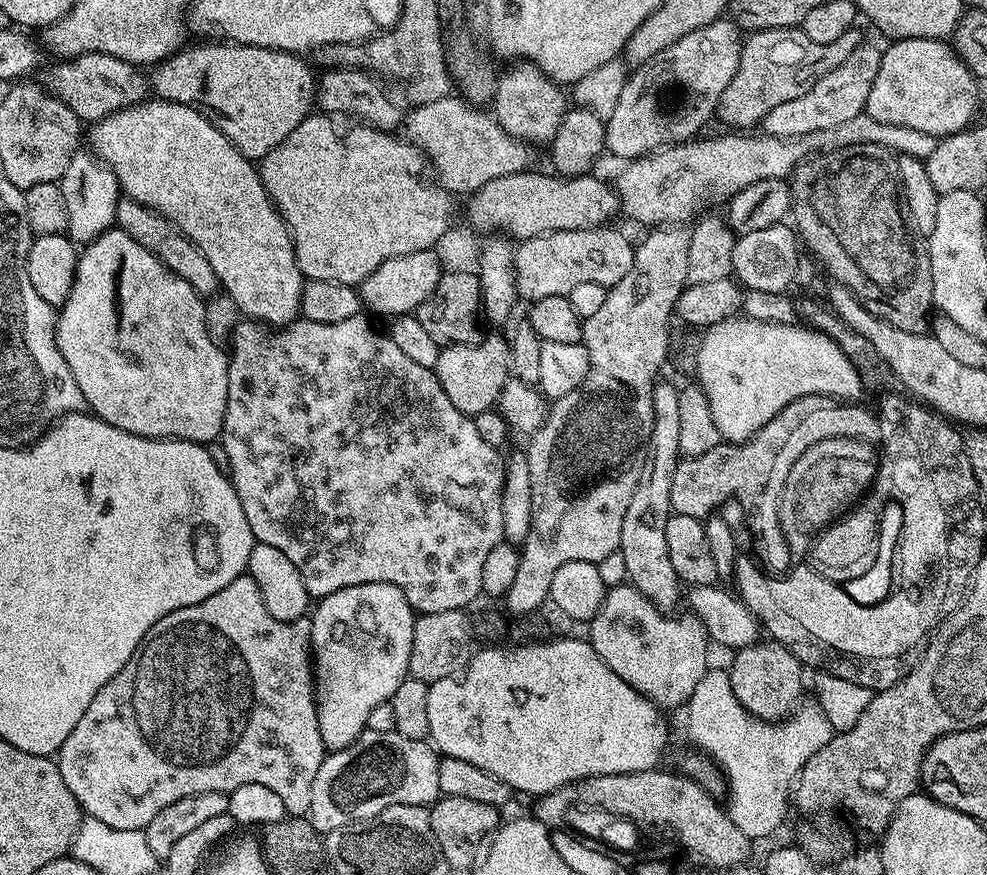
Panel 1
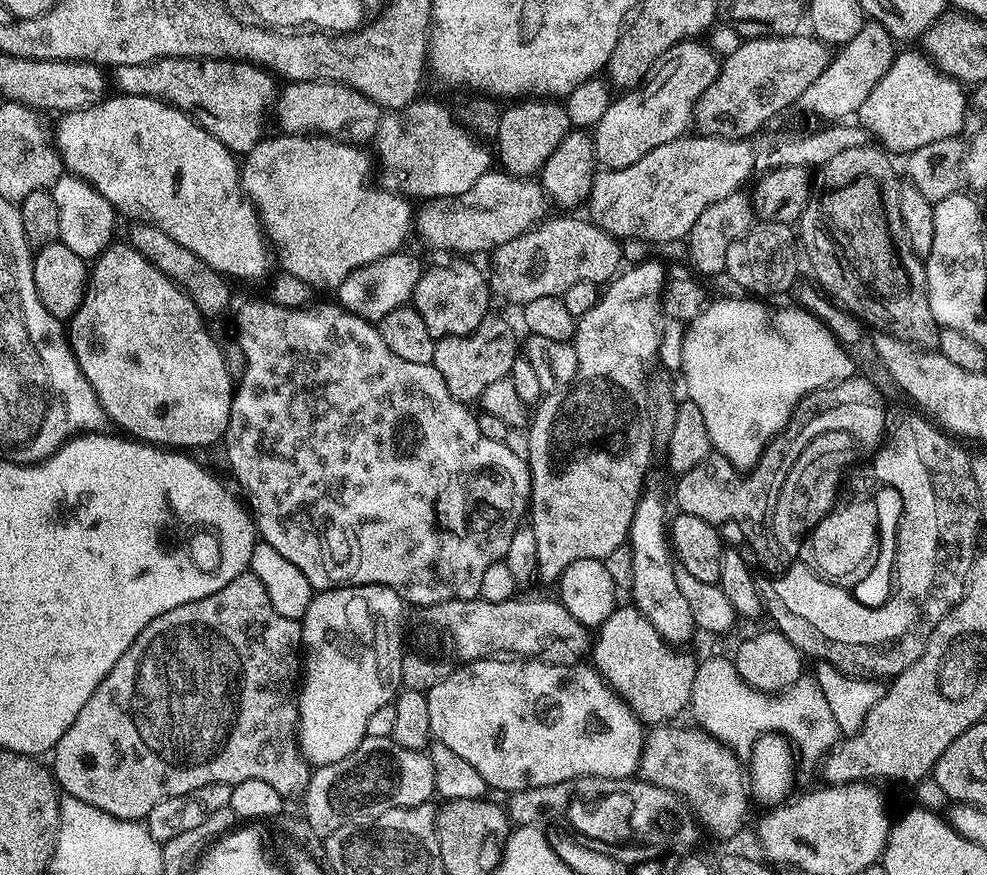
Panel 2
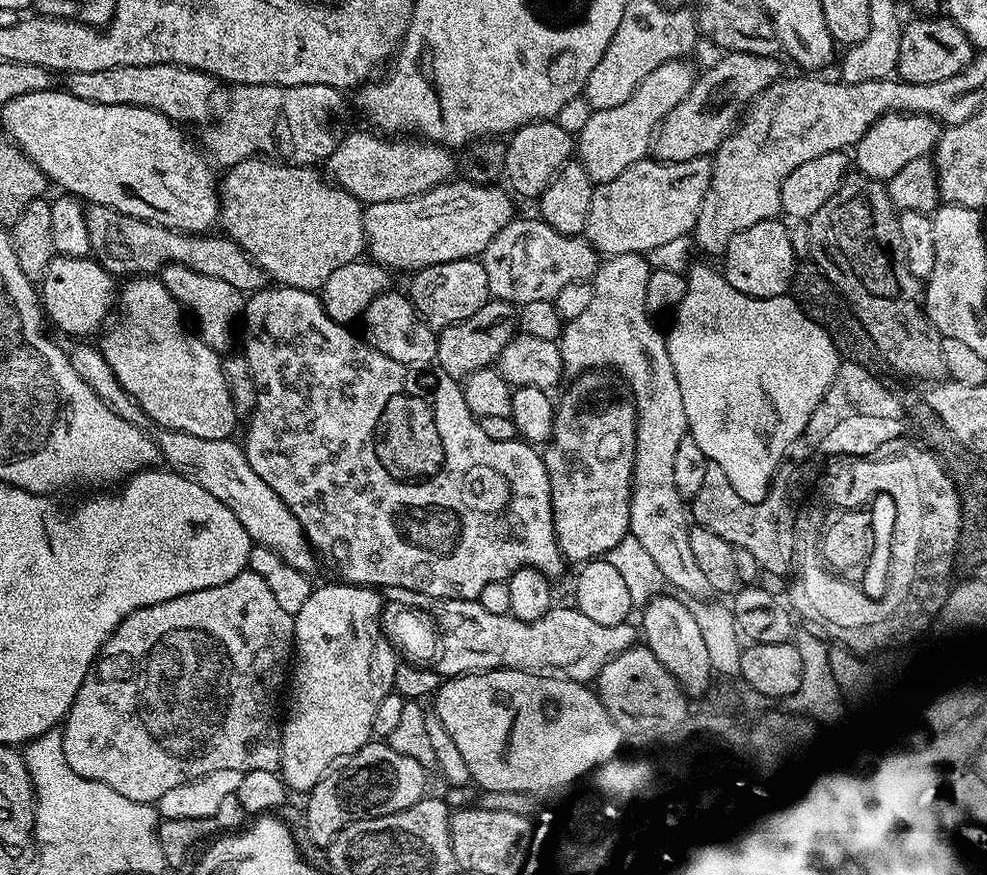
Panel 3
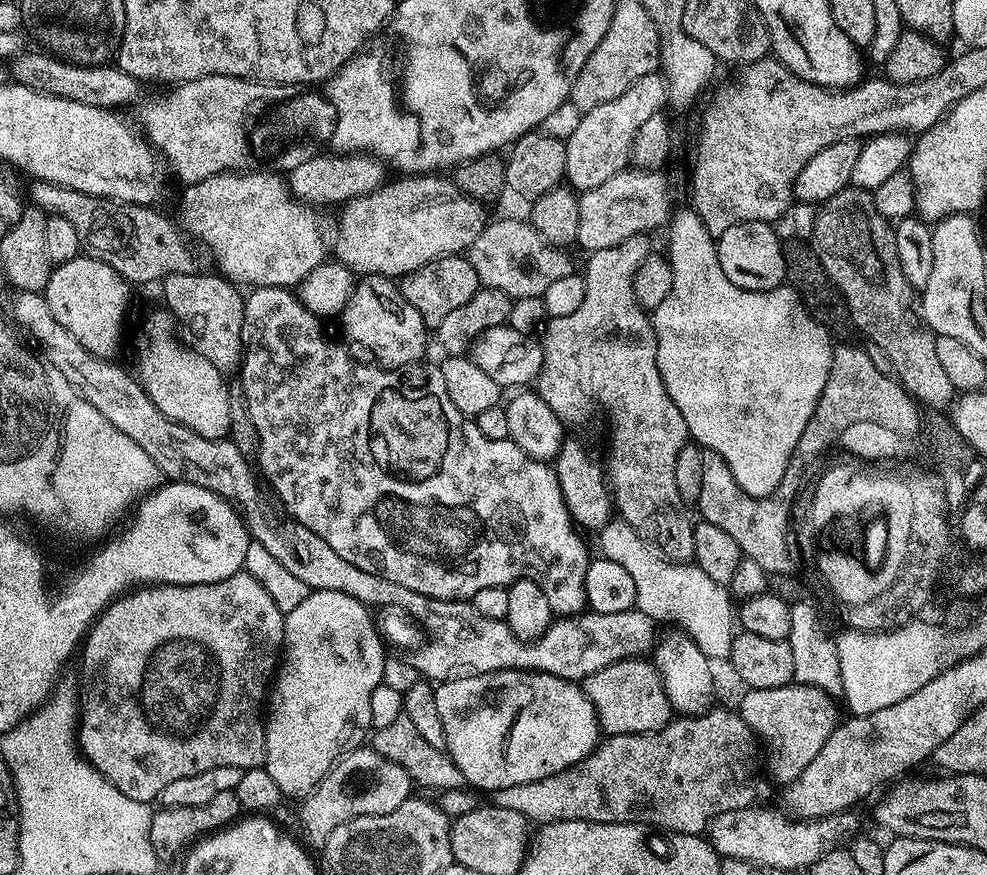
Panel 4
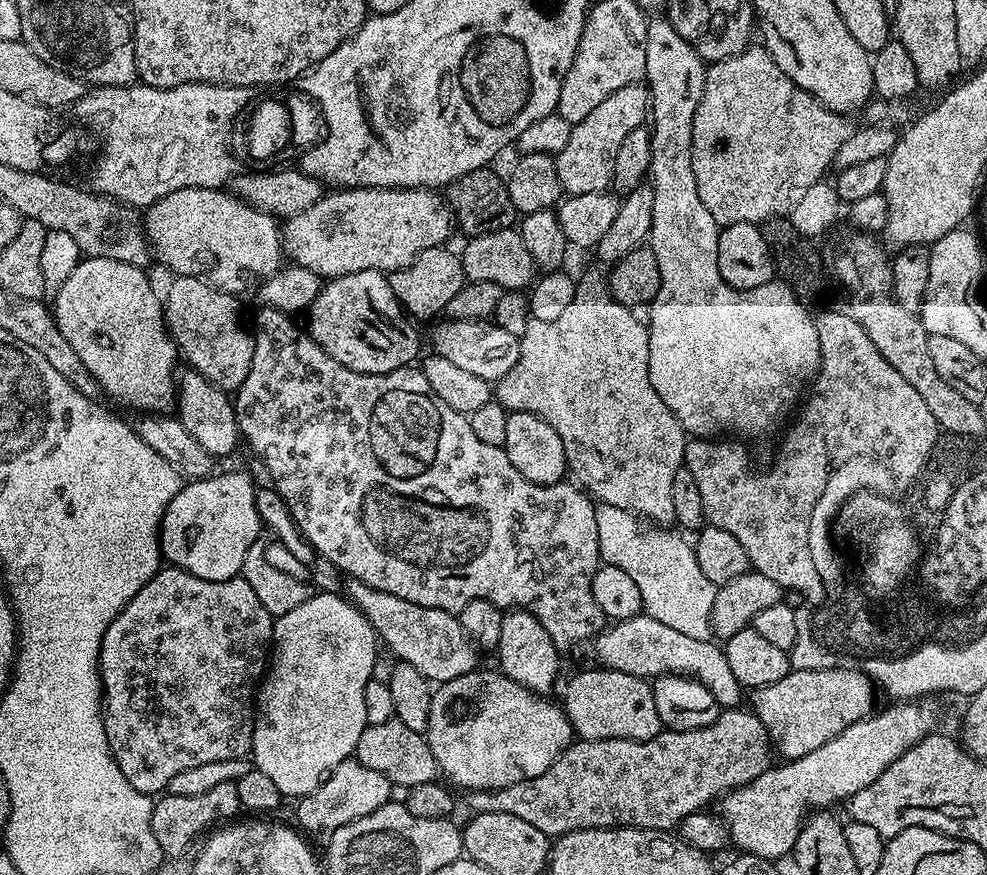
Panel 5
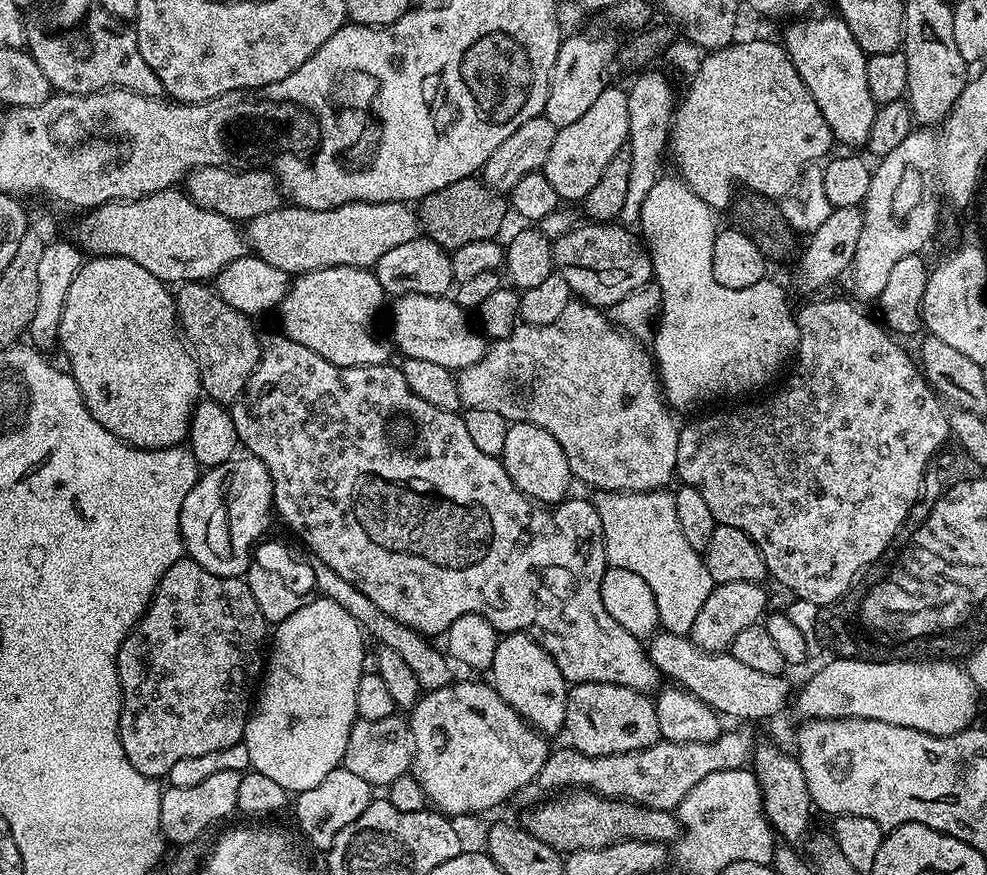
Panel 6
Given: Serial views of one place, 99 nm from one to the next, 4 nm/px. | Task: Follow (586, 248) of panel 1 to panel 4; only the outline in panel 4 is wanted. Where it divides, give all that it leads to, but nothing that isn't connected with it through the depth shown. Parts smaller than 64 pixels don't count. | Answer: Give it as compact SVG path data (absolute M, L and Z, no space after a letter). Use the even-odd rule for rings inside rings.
M524 218L485 223L482 234L474 238L466 255L483 287L502 290L502 294L513 298L544 296L546 289L558 282L558 278L566 278L574 272L568 261L569 253L563 248L546 244Z

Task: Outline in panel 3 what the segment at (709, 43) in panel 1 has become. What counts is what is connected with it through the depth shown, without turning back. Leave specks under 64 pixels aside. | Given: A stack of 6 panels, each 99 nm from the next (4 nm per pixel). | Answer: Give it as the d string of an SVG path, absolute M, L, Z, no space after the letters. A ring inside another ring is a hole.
M684 58L667 60L665 64L658 66L658 70L650 70L650 74L642 78L634 94L630 94L630 98L626 98L622 106L593 111L590 122L582 126L574 140L578 163L584 167L593 185L605 184L610 182L610 178L618 178L622 170L634 166L649 155L657 128L666 114L670 114L670 110L674 110L674 106L678 106L678 102L682 102L686 94L690 94L692 84L696 81L697 69L692 69L688 63Z

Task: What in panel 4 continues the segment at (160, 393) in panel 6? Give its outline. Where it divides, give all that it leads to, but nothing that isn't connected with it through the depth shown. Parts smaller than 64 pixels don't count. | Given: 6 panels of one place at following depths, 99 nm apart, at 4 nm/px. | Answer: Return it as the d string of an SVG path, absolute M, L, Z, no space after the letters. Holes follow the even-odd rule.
M79 255L64 264L57 264L46 282L43 295L50 302L54 318L90 350L90 354L105 358L115 357L124 336L124 319L128 316L128 303L132 300L133 289L127 280L106 262L93 256Z

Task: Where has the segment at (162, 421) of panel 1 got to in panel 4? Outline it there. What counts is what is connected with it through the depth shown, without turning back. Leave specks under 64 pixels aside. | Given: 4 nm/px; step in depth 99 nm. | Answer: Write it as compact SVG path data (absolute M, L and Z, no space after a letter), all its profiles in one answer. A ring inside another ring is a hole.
M152 312L144 320L144 349L140 352L138 379L146 394L174 422L202 434L202 438L223 440L232 428L232 396L228 393L225 373L206 362L202 354L175 336L178 325L171 312Z

